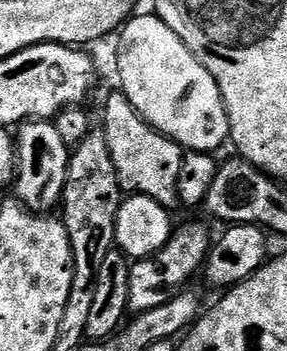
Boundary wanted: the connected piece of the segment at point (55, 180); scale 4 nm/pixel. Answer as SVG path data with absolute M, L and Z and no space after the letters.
M23 121L16 129L17 200L34 213L50 215L62 204L72 149L64 143L57 124L49 121Z

